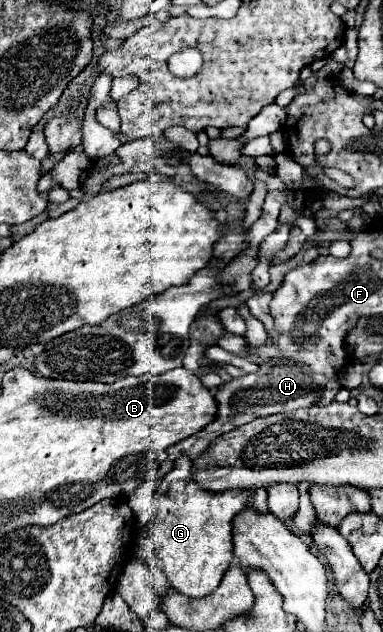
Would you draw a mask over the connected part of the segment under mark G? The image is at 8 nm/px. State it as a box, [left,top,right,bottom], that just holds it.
[147,456,251,598]

